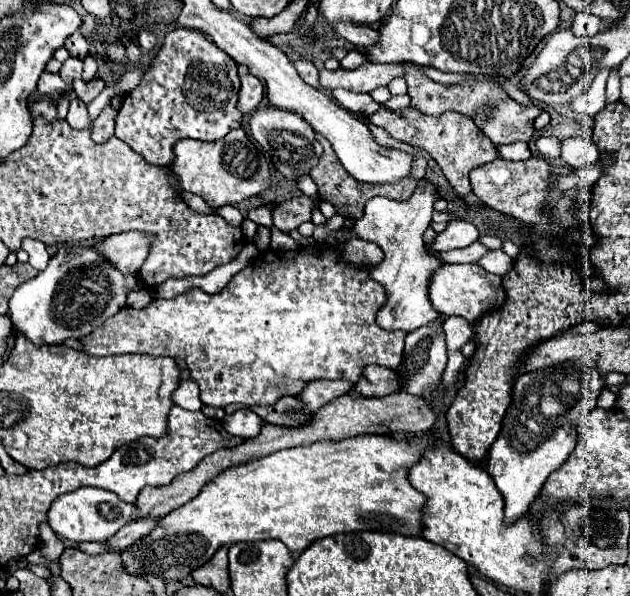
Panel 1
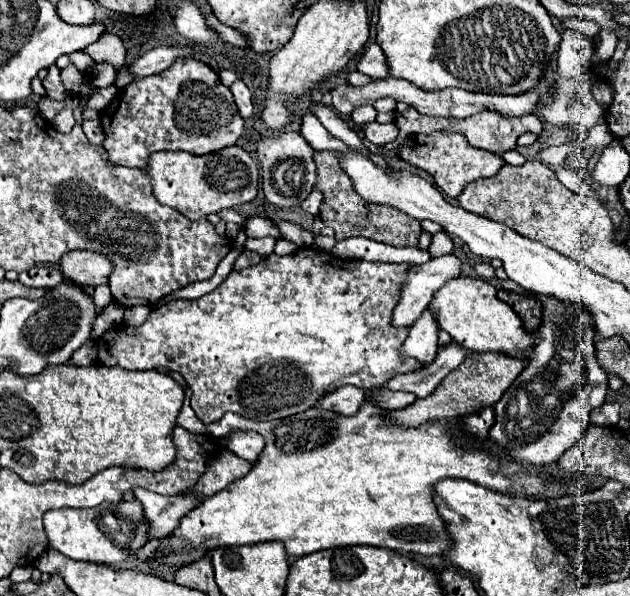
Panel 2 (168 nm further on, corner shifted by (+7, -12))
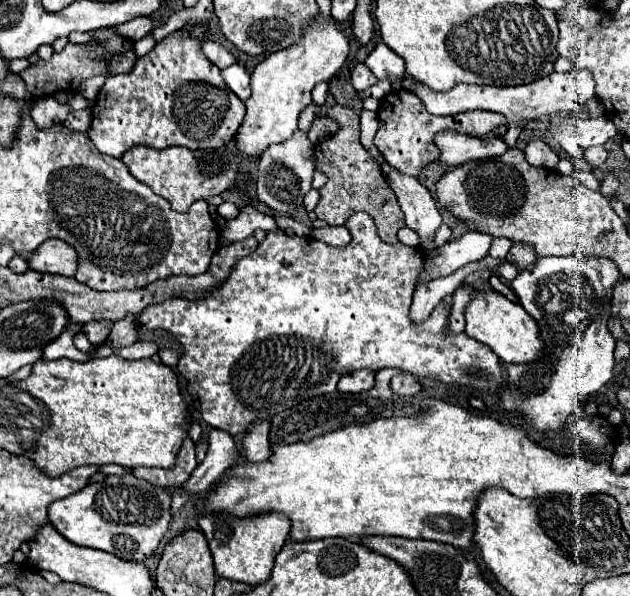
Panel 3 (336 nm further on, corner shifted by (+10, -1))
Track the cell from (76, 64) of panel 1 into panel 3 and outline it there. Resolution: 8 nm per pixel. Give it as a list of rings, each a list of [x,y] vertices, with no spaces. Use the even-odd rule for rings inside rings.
[[[100,29],[96,35],[96,41],[86,43],[86,45],[72,45],[68,43],[60,53],[54,53],[50,61],[38,61],[30,65],[20,77],[26,83],[26,89],[34,95],[52,95],[56,91],[66,91],[66,93],[76,93],[80,89],[80,83],[92,75],[118,75],[118,73],[128,73],[134,67],[136,55],[132,49],[132,41],[126,37],[120,37],[114,29]]]

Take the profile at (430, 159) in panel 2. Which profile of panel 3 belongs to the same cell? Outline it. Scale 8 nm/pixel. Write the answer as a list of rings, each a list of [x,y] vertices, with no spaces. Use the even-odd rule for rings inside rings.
[[[452,129],[440,131],[434,137],[434,143],[440,149],[438,163],[444,169],[458,167],[458,165],[464,165],[464,163],[476,161],[476,159],[490,159],[496,155],[504,155],[504,151],[508,149],[508,145],[502,141],[502,137],[490,135],[490,137],[482,137],[482,139],[480,137],[472,139],[468,135],[456,133]]]

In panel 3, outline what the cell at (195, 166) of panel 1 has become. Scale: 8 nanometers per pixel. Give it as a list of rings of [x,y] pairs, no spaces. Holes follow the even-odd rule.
[[[138,145],[126,151],[122,155],[122,161],[128,165],[130,173],[136,179],[146,183],[156,195],[168,199],[176,211],[188,211],[194,201],[206,199],[210,195],[220,195],[226,189],[234,187],[242,171],[240,155],[232,149],[190,151],[186,147],[168,147],[158,151],[148,145]]]

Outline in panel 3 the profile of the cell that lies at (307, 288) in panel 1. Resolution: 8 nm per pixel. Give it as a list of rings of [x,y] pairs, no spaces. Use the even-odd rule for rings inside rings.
[[[356,213],[356,217],[350,217],[346,221],[346,227],[350,229],[352,233],[352,241],[344,247],[330,247],[326,243],[320,243],[316,241],[314,237],[298,237],[298,235],[292,235],[288,237],[284,231],[270,231],[266,235],[266,239],[258,245],[258,249],[246,257],[242,257],[230,271],[228,279],[218,283],[210,295],[202,297],[202,299],[184,299],[184,297],[170,297],[168,301],[164,303],[156,303],[156,305],[148,305],[134,321],[134,327],[138,331],[138,341],[152,341],[156,343],[158,347],[162,345],[160,337],[154,335],[156,329],[164,331],[168,339],[172,339],[172,345],[178,345],[180,349],[180,359],[178,359],[178,371],[180,375],[184,377],[186,381],[186,389],[188,389],[188,395],[190,395],[190,401],[194,405],[192,411],[198,413],[198,419],[202,419],[204,423],[212,425],[212,427],[218,427],[218,429],[224,429],[228,431],[230,435],[238,435],[238,433],[244,433],[254,421],[260,421],[260,419],[270,419],[272,415],[280,413],[282,409],[290,409],[292,405],[298,405],[300,401],[304,399],[312,399],[312,397],[318,397],[318,395],[324,395],[324,393],[330,393],[330,391],[336,391],[336,383],[338,379],[344,375],[344,373],[350,373],[350,371],[358,371],[358,369],[370,369],[370,371],[380,371],[384,367],[398,367],[402,371],[408,371],[412,375],[420,375],[420,377],[436,377],[440,379],[442,383],[446,385],[464,385],[464,387],[470,387],[470,389],[476,389],[476,391],[498,391],[504,383],[504,369],[502,369],[502,363],[500,359],[492,353],[492,349],[480,341],[474,341],[470,339],[468,335],[460,333],[458,335],[448,335],[446,333],[446,323],[448,323],[448,313],[450,309],[446,305],[438,305],[430,319],[420,323],[420,325],[414,325],[410,323],[408,319],[408,311],[410,311],[410,303],[412,303],[412,293],[414,293],[414,285],[416,285],[416,277],[420,273],[420,267],[422,267],[422,255],[416,247],[408,247],[404,243],[394,243],[394,245],[388,245],[384,241],[380,241],[378,233],[376,233],[376,225],[372,221],[372,217],[368,213]]]

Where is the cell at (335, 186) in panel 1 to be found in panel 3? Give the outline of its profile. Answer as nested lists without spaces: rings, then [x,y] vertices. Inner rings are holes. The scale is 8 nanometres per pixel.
[[[334,105],[328,115],[338,123],[339,129],[336,135],[316,145],[316,169],[328,177],[328,183],[318,189],[320,201],[314,213],[328,225],[344,225],[348,217],[364,211],[374,219],[380,239],[384,243],[396,243],[398,231],[404,227],[404,213],[400,211],[398,199],[390,189],[380,165],[376,165],[360,143],[359,116],[343,105]]]

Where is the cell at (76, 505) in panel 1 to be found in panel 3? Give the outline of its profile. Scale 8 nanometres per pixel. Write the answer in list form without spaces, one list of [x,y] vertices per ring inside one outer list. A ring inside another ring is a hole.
[[[132,473],[126,477],[110,475],[104,481],[88,485],[80,493],[54,501],[48,507],[48,521],[74,545],[100,549],[126,561],[144,561],[158,549],[168,529],[170,495],[164,487],[140,481]]]

